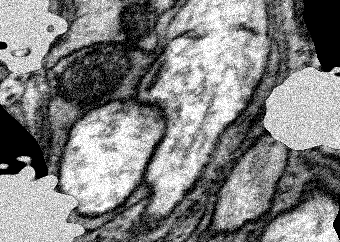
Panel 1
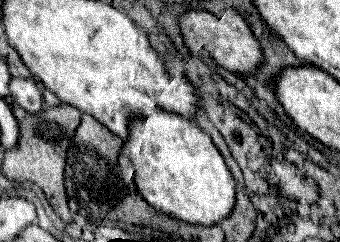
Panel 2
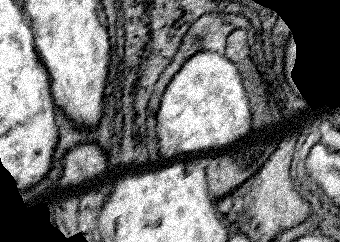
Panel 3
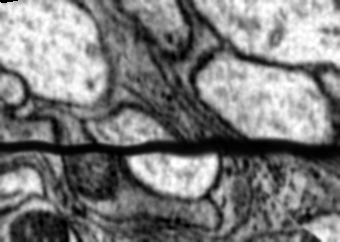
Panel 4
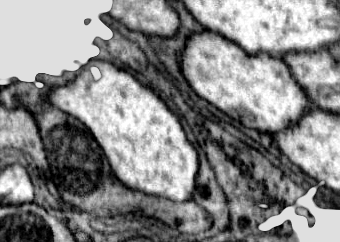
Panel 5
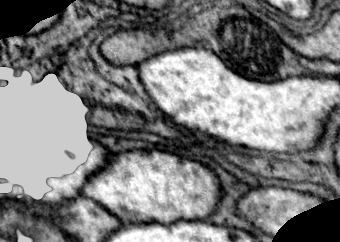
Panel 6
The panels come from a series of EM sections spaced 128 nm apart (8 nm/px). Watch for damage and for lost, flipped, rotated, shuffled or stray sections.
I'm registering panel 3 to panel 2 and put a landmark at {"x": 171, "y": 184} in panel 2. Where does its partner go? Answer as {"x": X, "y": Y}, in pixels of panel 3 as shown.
{"x": 224, "y": 100}

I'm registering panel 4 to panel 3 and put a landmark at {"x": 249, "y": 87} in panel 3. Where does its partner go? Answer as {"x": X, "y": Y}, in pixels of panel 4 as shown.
{"x": 171, "y": 210}

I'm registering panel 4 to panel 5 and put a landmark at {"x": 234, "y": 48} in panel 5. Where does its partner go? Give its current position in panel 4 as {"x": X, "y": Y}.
{"x": 227, "y": 52}

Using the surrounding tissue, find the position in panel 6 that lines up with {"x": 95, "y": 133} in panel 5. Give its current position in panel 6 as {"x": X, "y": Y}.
{"x": 234, "y": 79}

